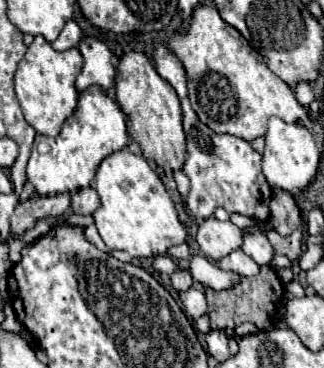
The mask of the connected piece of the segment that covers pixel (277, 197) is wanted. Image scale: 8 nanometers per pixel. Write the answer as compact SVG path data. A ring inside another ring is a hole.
M275 191L269 209L271 209L271 215L269 215L267 223L279 235L289 235L297 227L301 227L301 213L299 213L299 207L297 207L297 203L295 203L291 193Z

